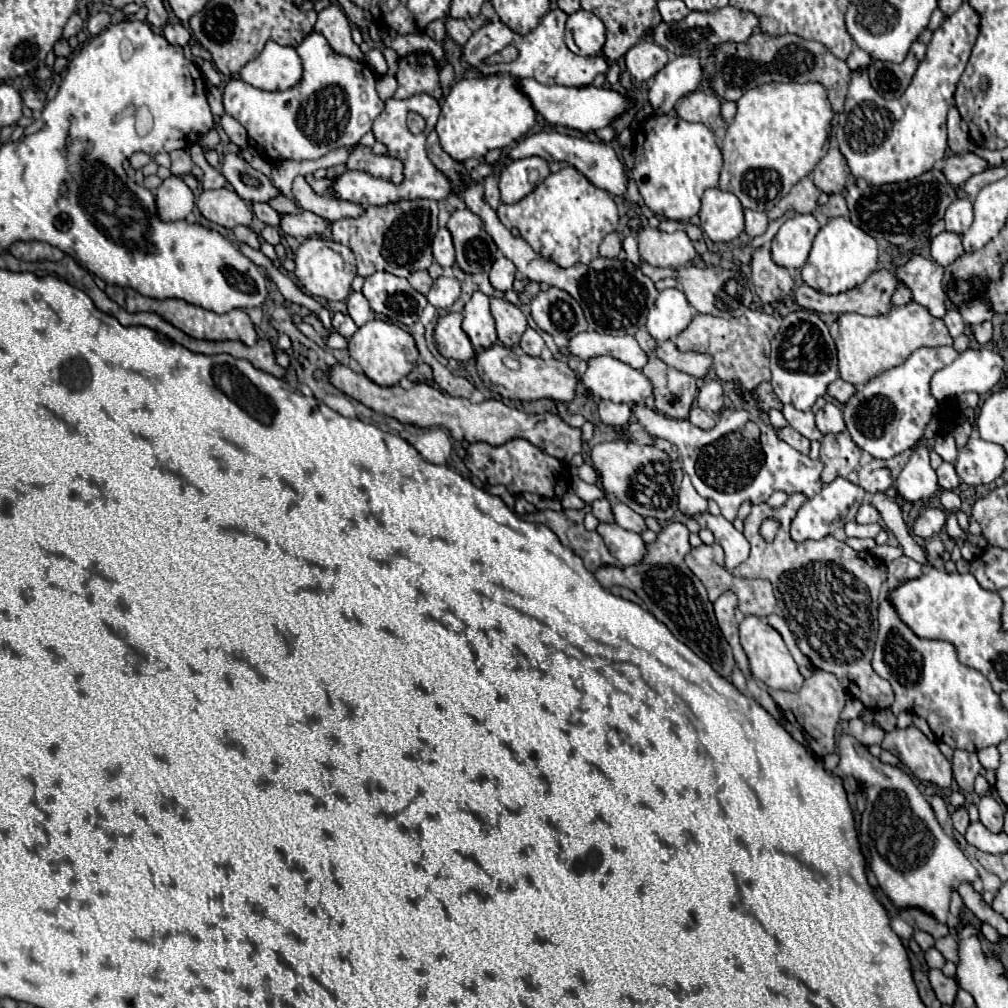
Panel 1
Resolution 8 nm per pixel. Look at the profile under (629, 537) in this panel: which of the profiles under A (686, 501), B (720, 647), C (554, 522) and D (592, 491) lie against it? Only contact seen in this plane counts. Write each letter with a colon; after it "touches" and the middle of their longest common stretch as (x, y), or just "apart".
A: apart
B: touches (630, 564)
C: touches (607, 547)
D: apart

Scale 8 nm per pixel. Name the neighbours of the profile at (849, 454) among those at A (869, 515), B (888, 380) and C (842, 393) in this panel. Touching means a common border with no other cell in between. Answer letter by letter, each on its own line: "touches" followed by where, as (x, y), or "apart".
A: apart
B: touches (854, 441)
C: apart

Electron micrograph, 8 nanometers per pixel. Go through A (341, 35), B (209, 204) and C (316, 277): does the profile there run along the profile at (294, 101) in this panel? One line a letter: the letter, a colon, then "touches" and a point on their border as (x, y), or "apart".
A: touches (335, 50)
B: apart
C: apart

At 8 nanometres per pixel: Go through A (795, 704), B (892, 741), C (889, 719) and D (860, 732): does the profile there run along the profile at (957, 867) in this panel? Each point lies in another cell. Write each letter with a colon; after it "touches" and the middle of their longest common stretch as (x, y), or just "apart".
A: touches (836, 742)
B: touches (908, 772)
C: apart
D: touches (856, 739)

